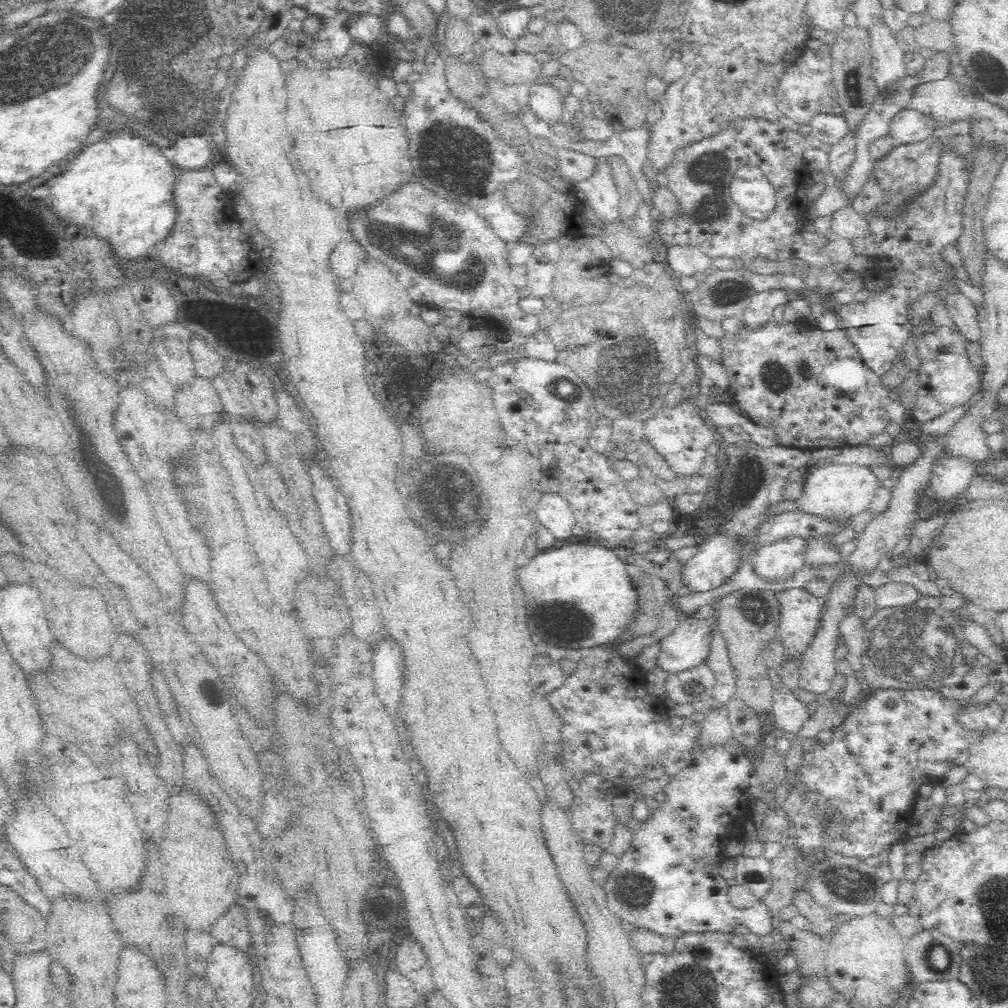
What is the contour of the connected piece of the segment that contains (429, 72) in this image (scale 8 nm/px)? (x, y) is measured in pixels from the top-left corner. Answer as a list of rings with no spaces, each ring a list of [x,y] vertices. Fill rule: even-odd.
[[[436,46],[426,52],[423,59],[424,69],[420,73],[420,80],[411,85],[411,95],[406,98],[404,106],[404,116],[402,116],[402,126],[404,126],[404,136],[410,144],[410,160],[414,164],[414,174],[418,178],[418,183],[423,184],[428,190],[434,191],[441,197],[454,199],[472,208],[482,219],[488,220],[488,225],[496,230],[510,245],[525,239],[524,230],[527,230],[529,222],[522,219],[508,208],[508,204],[502,198],[504,184],[516,178],[525,178],[524,165],[520,161],[516,152],[510,146],[498,141],[492,125],[484,126],[476,115],[477,112],[469,109],[454,100],[447,93],[445,83],[445,62],[444,51]]]

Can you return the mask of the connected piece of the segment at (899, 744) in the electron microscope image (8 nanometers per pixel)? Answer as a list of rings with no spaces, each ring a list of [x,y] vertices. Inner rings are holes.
[[[926,687],[906,691],[876,690],[859,707],[847,706],[842,724],[833,729],[829,742],[802,738],[802,760],[794,768],[791,788],[780,807],[792,823],[795,845],[804,849],[830,845],[840,855],[863,861],[868,856],[878,855],[881,850],[888,850],[890,845],[904,841],[906,827],[901,820],[902,816],[908,816],[909,802],[916,796],[917,787],[934,783],[952,768],[964,766],[968,761],[969,749],[982,737],[960,728],[953,721],[954,712],[958,710],[960,708],[955,705],[955,700],[948,700]],[[830,804],[848,817],[848,830],[844,830],[844,833],[848,833],[848,842],[836,842],[835,838],[827,842],[827,838],[823,838],[823,831],[819,830],[819,822],[815,822],[814,810]]]

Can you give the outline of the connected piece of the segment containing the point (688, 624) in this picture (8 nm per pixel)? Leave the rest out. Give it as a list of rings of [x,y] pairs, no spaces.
[[[717,599],[710,604],[704,604],[696,612],[689,613],[684,620],[680,621],[676,629],[661,641],[659,666],[672,674],[703,664],[710,653],[713,635],[719,628],[720,610],[722,607]]]

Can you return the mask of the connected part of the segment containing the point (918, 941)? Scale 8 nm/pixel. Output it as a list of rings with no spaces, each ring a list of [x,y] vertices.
[[[924,930],[924,932],[910,938],[910,942],[905,942],[905,944],[905,960],[910,966],[912,976],[916,978],[913,983],[940,982],[959,978],[960,966],[962,966],[961,946],[958,946],[958,943],[948,936],[935,930],[932,930],[932,932]]]

